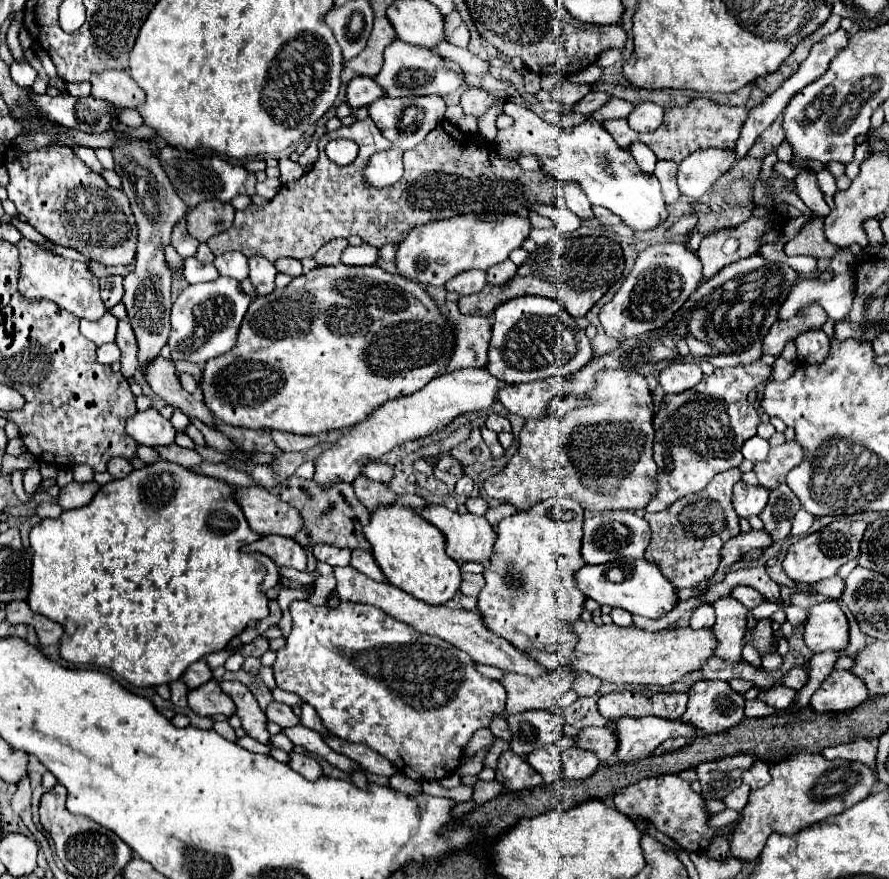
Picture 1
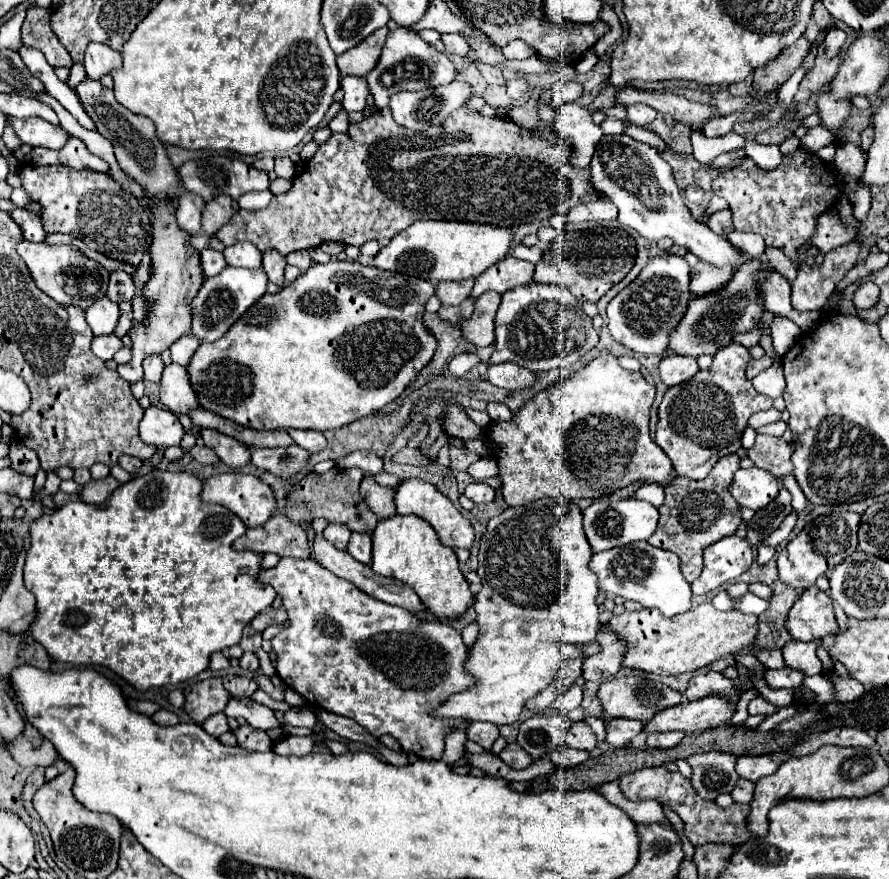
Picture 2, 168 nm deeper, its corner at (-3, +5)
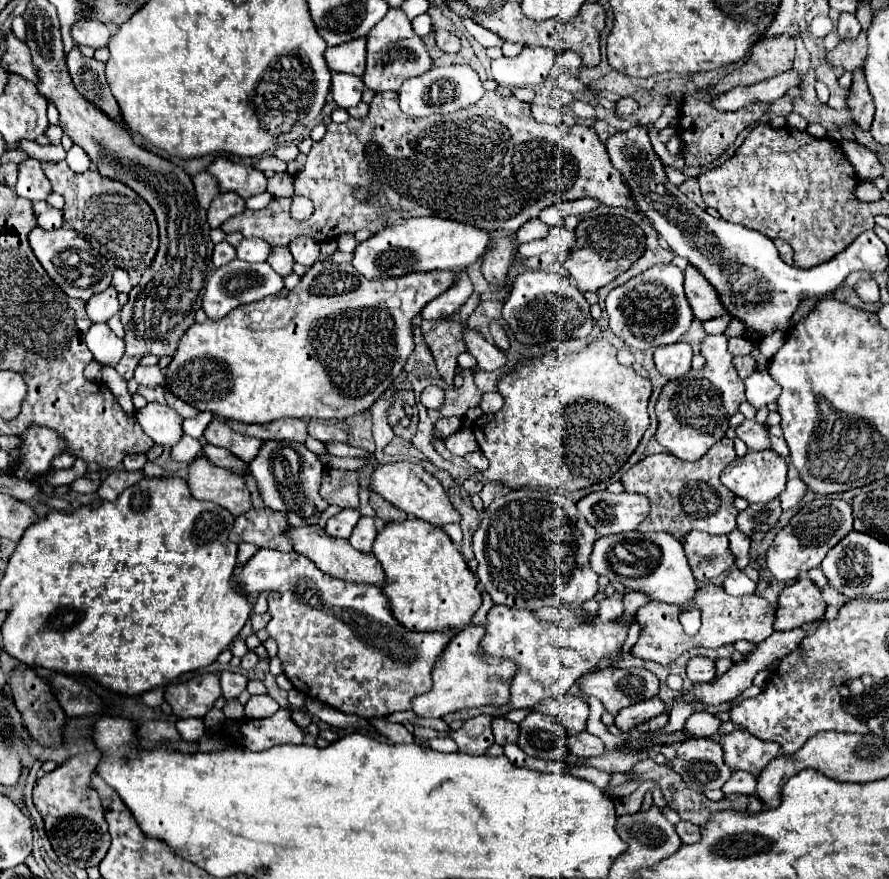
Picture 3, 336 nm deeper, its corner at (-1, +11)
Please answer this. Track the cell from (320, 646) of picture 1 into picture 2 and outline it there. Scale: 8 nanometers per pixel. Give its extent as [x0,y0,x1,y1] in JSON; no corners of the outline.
[262,558,476,760]

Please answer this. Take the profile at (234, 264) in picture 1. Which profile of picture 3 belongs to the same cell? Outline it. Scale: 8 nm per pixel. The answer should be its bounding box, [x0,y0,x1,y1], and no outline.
[236,238,272,262]

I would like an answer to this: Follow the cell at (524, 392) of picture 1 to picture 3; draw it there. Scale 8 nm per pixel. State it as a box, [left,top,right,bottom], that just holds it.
[462,328,506,370]

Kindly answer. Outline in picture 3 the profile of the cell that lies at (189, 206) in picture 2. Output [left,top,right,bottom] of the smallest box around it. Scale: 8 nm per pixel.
[194,172,220,206]

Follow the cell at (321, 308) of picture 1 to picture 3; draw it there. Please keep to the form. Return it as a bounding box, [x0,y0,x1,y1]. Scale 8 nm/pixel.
[164,262,456,424]

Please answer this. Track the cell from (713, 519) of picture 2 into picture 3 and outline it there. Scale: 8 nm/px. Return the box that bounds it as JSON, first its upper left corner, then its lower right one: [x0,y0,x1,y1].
[620,438,738,540]

